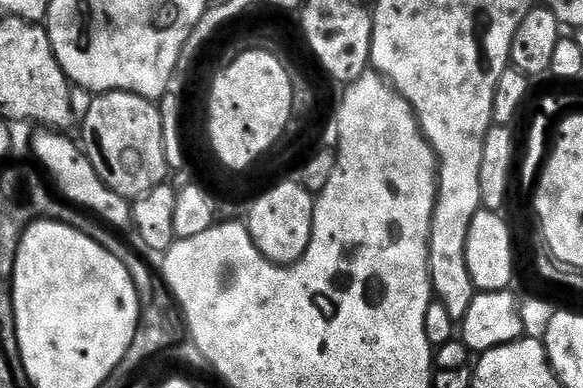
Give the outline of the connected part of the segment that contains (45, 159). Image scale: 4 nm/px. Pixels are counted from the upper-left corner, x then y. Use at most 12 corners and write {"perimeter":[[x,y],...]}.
{"perimeter":[[39,131],[34,160],[65,200],[115,229],[132,202],[109,188],[67,135]]}

